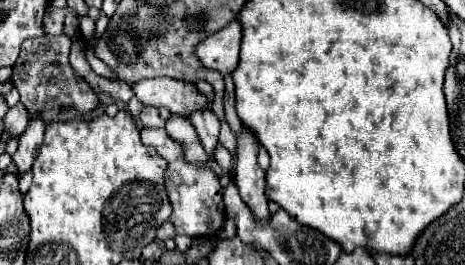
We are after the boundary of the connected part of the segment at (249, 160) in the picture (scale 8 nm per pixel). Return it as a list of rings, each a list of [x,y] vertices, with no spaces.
[[[243,128],[243,134],[237,138],[237,172],[235,184],[239,188],[241,200],[251,210],[257,222],[269,222],[271,212],[267,210],[265,198],[265,172],[257,164],[259,142],[253,134]]]

